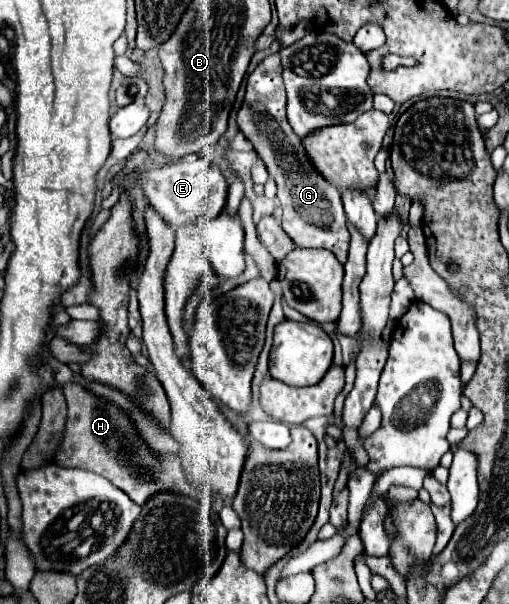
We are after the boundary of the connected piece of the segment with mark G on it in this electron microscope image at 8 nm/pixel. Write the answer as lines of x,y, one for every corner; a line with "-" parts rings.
279,54
267,56
247,78
247,92
243,106
237,114
239,130
253,144
255,152
265,162
269,176
277,182
277,198
283,208
283,230
297,248
327,248
341,264
347,262
349,230
341,204
341,194
333,184
327,184
319,172
307,164
303,148
299,148
299,136
285,116
285,86
281,76

